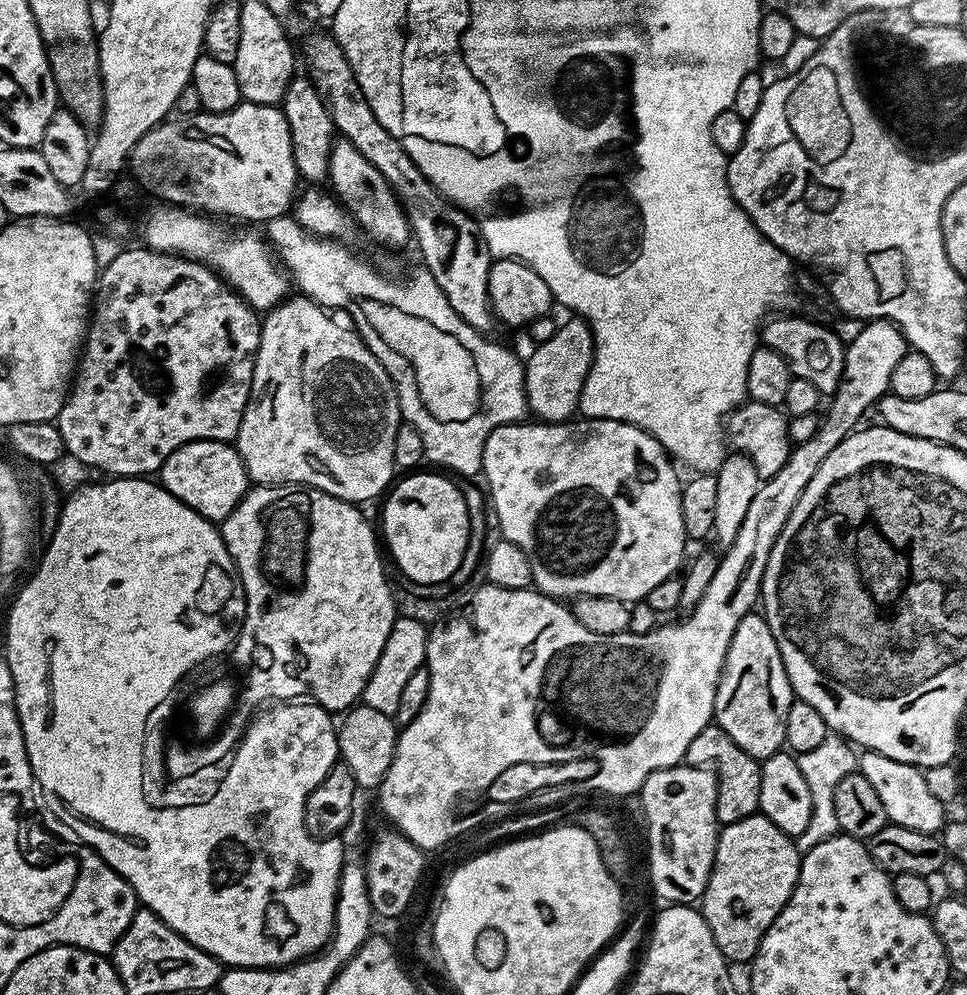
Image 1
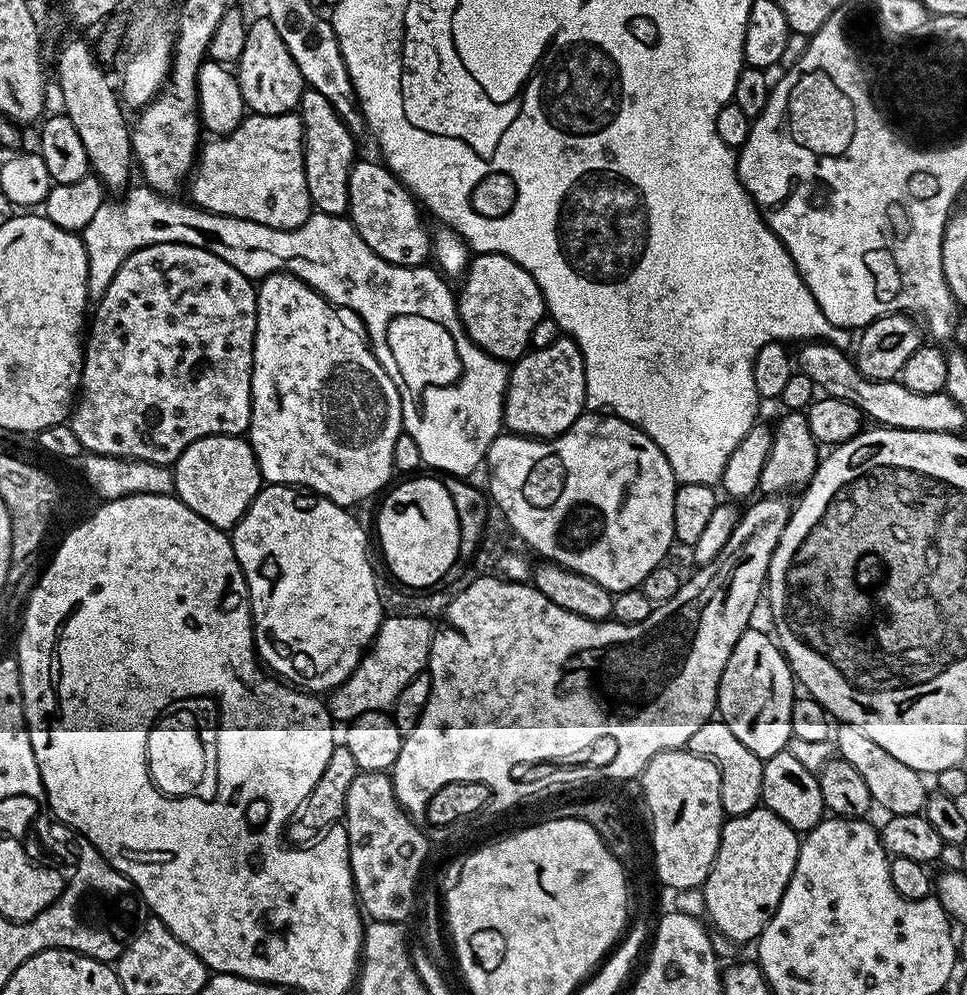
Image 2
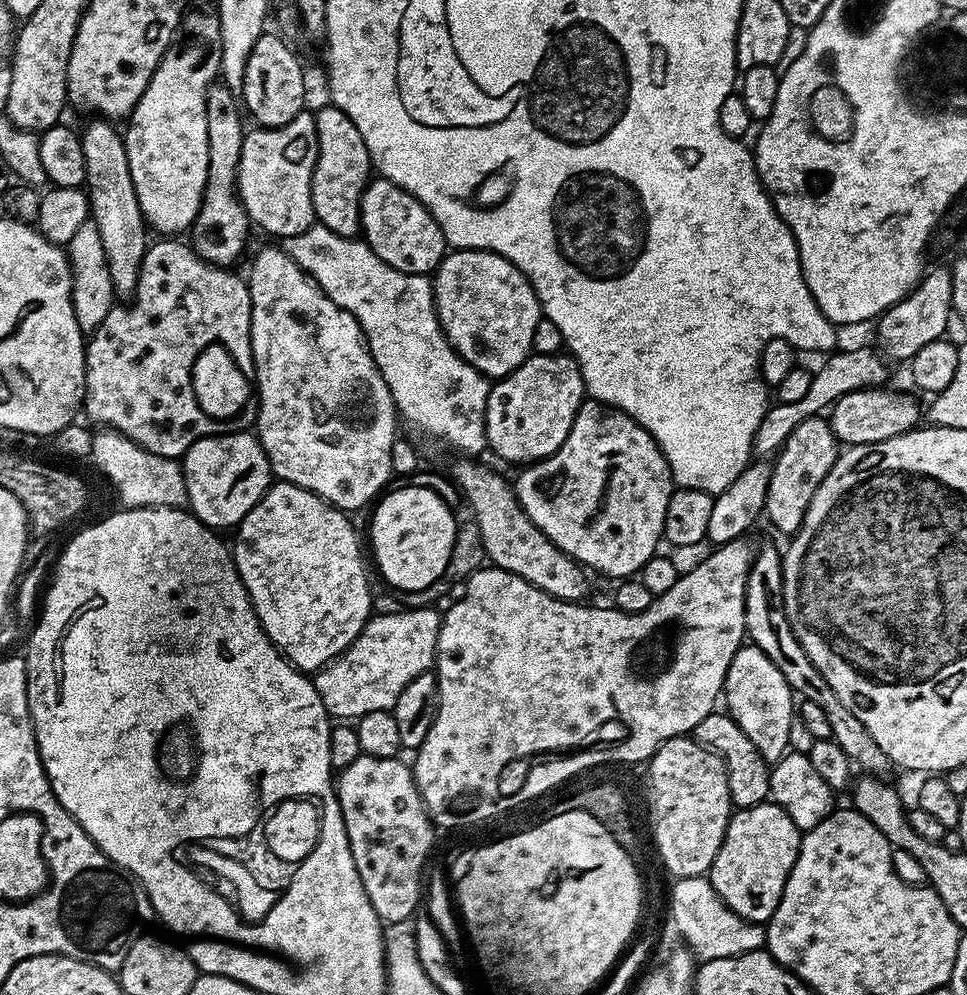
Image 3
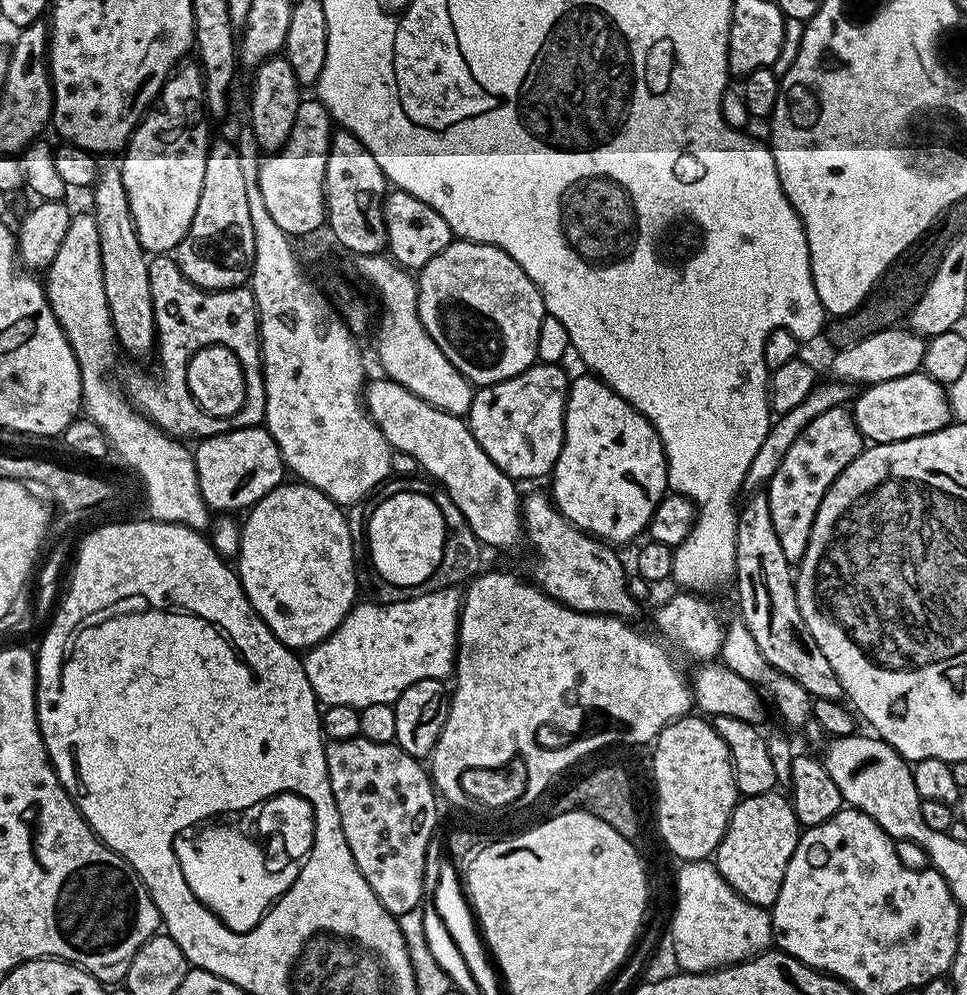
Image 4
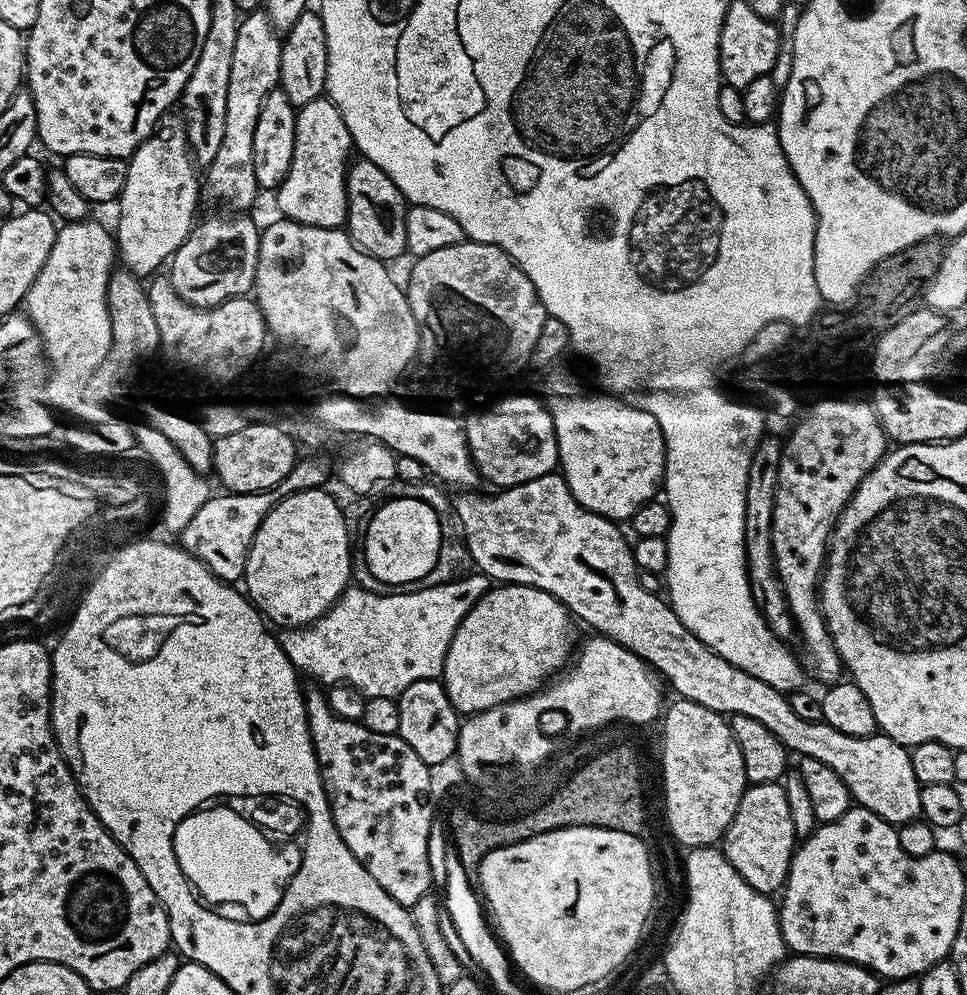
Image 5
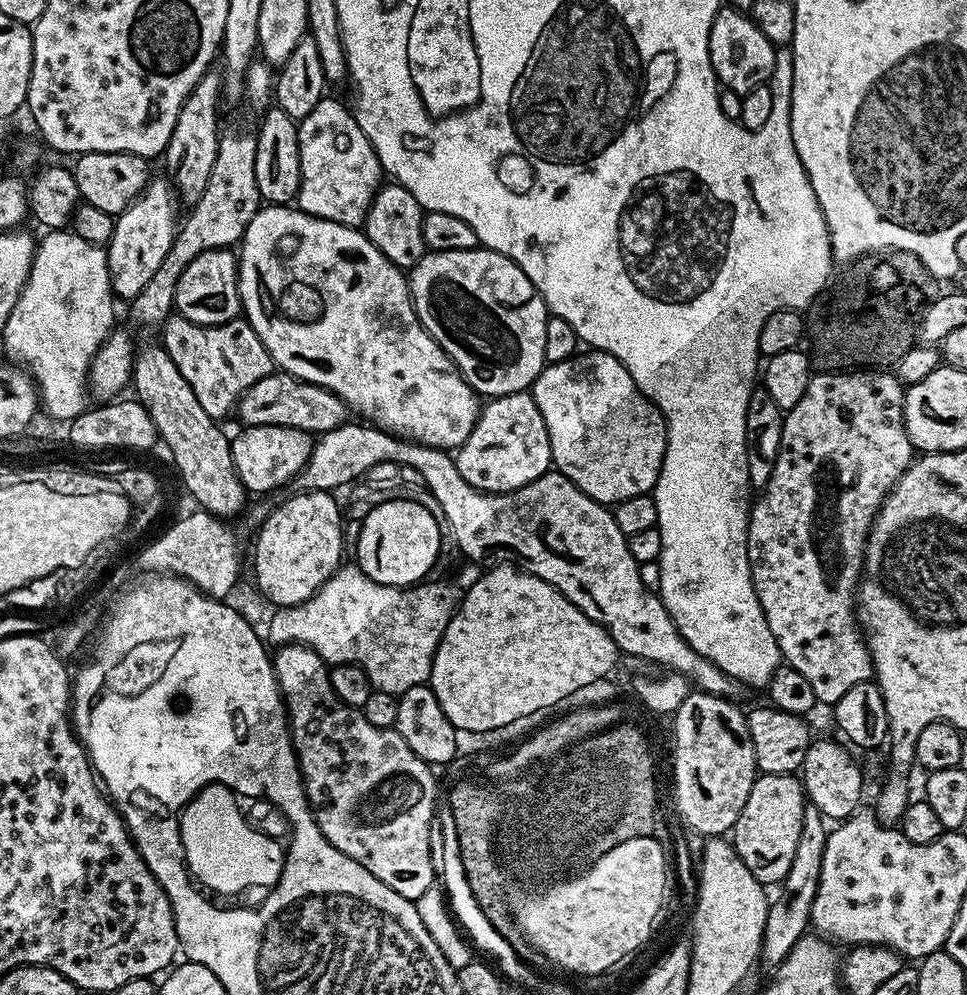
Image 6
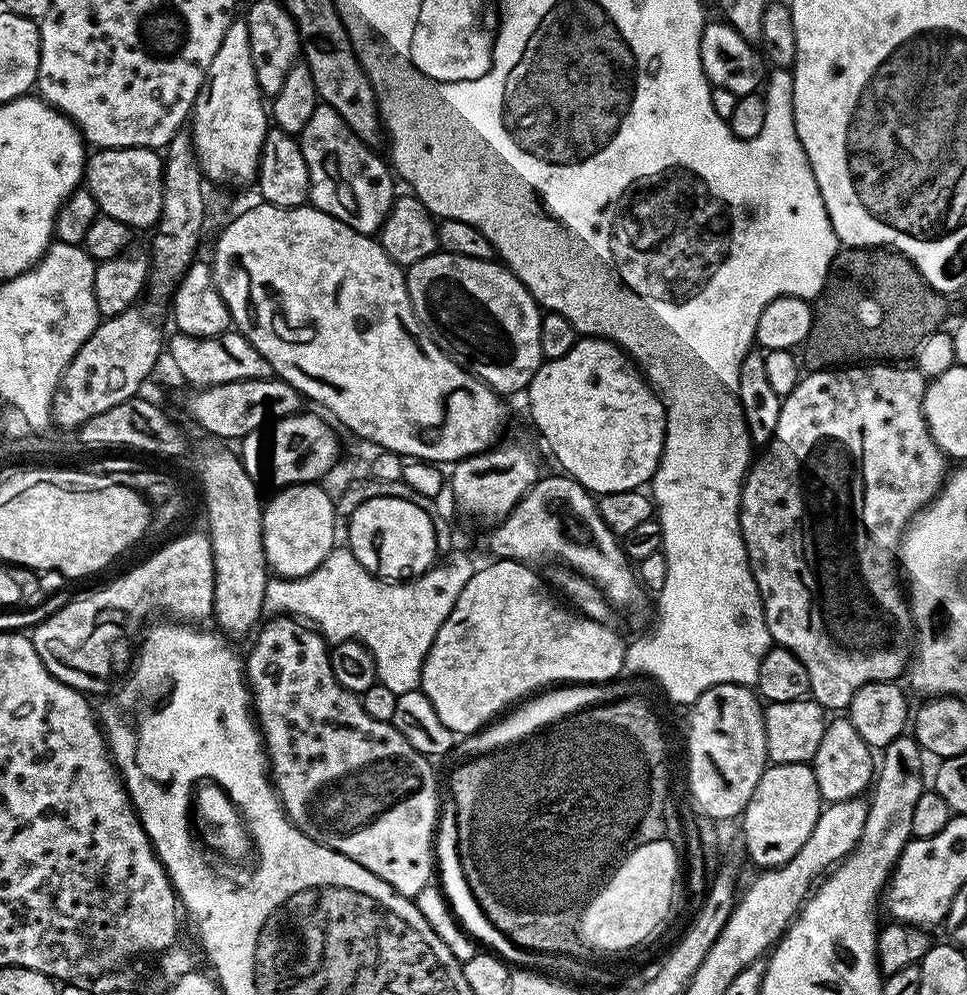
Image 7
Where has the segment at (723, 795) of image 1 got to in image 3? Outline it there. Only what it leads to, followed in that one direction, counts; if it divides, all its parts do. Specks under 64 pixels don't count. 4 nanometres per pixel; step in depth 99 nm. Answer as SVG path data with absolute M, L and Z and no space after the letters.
M714 710L706 714L706 718L702 718L702 722L692 728L690 735L692 739L703 744L705 748L712 749L724 759L730 798L737 809L762 804L769 799L769 761L764 760L762 754L758 754L758 746L754 746L750 738L746 738L746 730L742 730L742 726L738 726L738 722L733 716L729 716L727 711Z

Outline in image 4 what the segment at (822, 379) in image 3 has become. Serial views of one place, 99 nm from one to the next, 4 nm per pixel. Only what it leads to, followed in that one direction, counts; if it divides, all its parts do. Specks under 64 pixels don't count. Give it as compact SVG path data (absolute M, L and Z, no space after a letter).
M904 326L883 328L881 332L872 332L854 343L841 347L832 360L831 374L837 381L844 381L853 386L890 382L891 379L914 375L921 371L924 363L924 346L926 340L919 332Z

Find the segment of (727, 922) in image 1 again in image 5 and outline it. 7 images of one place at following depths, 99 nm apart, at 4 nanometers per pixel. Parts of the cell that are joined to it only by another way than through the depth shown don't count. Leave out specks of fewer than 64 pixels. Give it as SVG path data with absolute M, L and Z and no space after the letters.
M783 783L745 787L738 810L722 837L722 851L730 866L734 866L734 870L754 886L754 890L776 894L788 879L788 868L797 847L796 827L790 818L790 805L786 802Z

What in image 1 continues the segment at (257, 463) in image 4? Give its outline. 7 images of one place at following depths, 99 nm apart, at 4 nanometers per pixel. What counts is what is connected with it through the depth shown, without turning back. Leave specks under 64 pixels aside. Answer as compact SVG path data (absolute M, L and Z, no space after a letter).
M195 440L174 450L174 454L170 454L161 466L158 480L167 492L174 494L174 498L213 522L223 522L240 505L241 498L250 487L240 453L223 440Z

